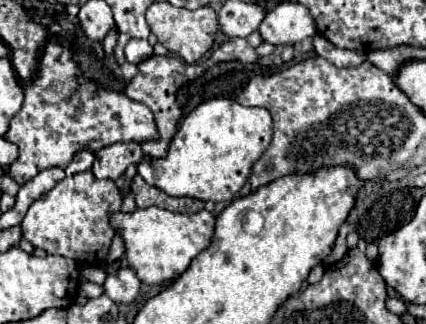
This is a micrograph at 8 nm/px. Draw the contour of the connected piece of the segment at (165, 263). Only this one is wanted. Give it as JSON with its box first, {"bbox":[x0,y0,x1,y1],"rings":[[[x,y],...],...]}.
{"bbox":[110,205,214,285],"rings":[[[150,205],[144,209],[134,209],[132,213],[110,213],[110,225],[124,239],[130,267],[136,271],[138,279],[148,285],[168,283],[182,275],[190,261],[208,247],[214,235],[214,215],[206,209],[194,215],[182,215]]]}

